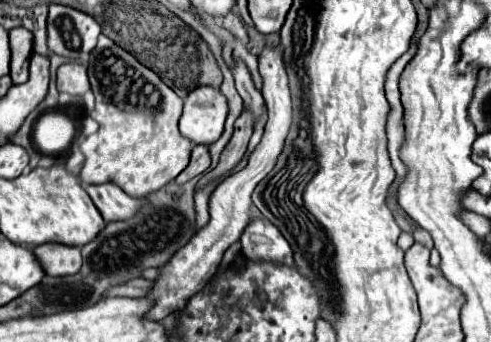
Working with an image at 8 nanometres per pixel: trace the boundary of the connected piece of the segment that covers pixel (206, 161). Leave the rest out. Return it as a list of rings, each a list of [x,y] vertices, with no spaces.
[[[195,146],[193,152],[191,152],[191,162],[187,166],[187,170],[183,170],[183,174],[179,174],[179,178],[175,180],[177,184],[185,184],[189,182],[191,178],[203,174],[211,164],[211,156],[209,156],[209,148],[207,146]]]

